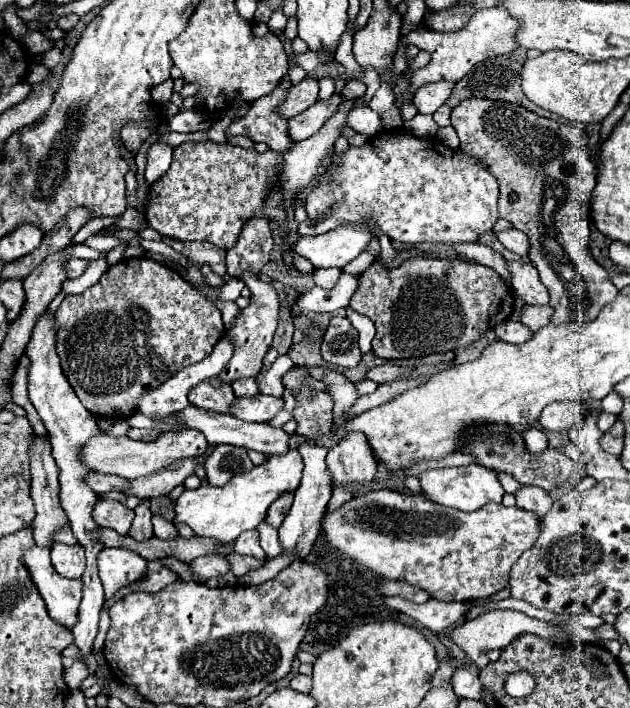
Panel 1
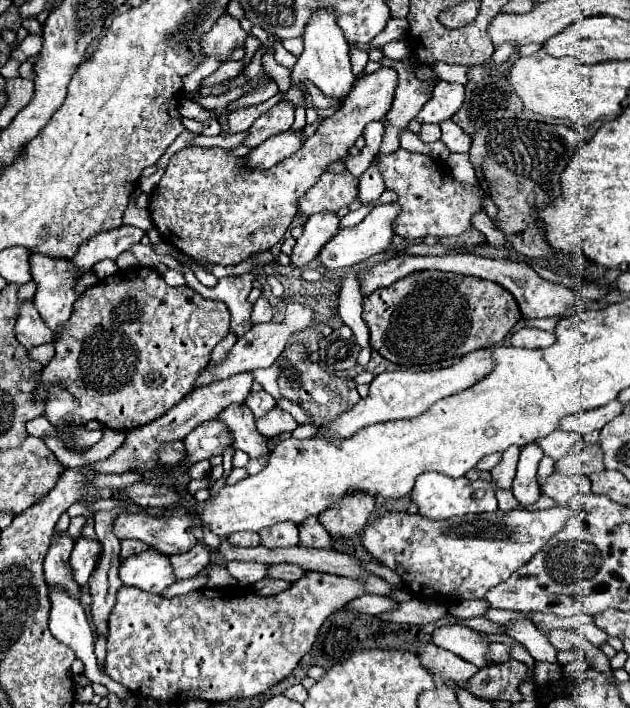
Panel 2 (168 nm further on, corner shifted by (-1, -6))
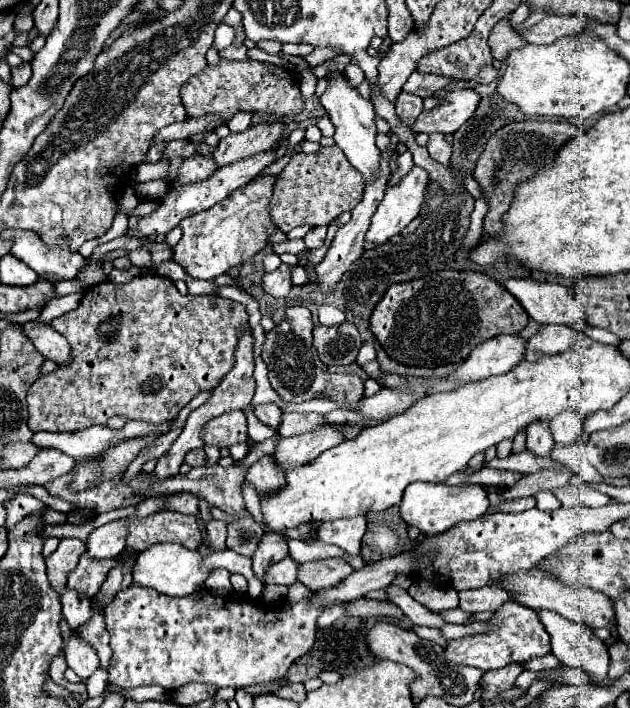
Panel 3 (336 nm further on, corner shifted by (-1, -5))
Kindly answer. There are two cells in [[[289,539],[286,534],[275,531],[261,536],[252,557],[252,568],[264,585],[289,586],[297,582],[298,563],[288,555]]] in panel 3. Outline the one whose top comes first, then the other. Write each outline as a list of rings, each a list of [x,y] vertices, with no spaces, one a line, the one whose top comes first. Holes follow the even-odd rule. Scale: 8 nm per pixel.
[[[269,531],[261,536],[252,557],[252,568],[256,577],[263,580],[266,569],[270,568],[271,564],[282,561],[284,557],[289,556],[290,552],[287,547],[289,539],[286,534],[275,531]]]
[[[284,557],[282,561],[271,564],[270,568],[266,569],[266,574],[263,576],[262,583],[264,585],[284,585],[289,586],[296,583],[298,580],[298,563],[292,557]]]

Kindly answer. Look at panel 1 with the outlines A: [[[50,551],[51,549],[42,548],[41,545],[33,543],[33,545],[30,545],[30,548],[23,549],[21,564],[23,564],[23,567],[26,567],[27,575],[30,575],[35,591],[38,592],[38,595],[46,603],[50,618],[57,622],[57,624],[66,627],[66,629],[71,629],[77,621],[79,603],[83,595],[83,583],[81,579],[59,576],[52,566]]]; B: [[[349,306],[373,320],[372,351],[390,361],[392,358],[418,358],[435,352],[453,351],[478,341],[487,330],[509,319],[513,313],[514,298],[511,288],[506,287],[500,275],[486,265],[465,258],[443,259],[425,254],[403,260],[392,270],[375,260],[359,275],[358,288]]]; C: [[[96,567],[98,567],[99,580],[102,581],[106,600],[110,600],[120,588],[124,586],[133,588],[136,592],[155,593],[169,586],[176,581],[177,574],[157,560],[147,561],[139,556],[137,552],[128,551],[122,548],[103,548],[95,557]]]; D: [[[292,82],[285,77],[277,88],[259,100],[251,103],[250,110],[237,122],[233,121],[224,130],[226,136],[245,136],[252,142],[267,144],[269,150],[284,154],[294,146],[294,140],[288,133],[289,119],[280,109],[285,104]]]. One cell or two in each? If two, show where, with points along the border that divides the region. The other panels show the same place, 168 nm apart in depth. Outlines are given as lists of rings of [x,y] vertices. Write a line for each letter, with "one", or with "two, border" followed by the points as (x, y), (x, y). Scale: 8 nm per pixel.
A: one
B: one
C: two, border (147, 561), (145, 571), (137, 579), (125, 585)
D: one

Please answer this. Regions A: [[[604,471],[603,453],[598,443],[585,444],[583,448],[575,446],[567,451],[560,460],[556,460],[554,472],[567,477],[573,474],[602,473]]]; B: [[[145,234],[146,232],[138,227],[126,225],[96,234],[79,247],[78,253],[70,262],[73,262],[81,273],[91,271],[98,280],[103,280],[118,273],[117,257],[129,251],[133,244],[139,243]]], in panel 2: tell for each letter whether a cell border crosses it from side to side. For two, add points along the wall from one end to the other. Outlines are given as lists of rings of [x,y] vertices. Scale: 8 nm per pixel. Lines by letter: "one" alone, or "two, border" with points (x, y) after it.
A: one
B: two, border (115, 260), (110, 258), (101, 259), (91, 270)

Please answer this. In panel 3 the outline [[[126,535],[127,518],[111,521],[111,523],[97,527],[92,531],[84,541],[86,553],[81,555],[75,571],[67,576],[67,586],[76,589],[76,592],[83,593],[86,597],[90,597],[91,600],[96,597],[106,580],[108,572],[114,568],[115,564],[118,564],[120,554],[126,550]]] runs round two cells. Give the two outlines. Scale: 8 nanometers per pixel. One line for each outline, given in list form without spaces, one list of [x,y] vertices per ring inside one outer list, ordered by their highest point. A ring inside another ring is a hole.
[[[127,518],[97,527],[88,535],[86,555],[95,559],[118,558],[126,550]]]
[[[86,553],[81,555],[75,571],[67,576],[67,586],[76,589],[76,592],[83,593],[84,596],[92,600],[102,588],[108,572],[118,564],[118,558],[95,559]]]

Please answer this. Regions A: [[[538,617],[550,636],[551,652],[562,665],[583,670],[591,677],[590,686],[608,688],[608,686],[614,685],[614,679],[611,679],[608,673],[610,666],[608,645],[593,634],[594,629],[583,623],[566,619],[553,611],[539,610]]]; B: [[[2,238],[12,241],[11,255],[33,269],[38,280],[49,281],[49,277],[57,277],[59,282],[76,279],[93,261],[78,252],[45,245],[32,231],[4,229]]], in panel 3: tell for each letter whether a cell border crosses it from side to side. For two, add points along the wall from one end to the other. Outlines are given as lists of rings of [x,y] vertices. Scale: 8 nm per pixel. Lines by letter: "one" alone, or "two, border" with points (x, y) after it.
A: one
B: one

